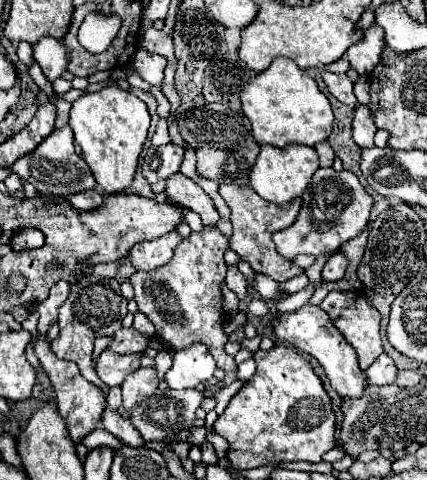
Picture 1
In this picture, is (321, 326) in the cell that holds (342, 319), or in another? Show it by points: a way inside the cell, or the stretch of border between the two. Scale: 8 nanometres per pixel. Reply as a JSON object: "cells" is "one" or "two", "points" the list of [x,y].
{"cells":"two","points":[[319,305],[328,314],[332,324],[346,338],[348,344],[354,348],[358,364],[365,371]]}

